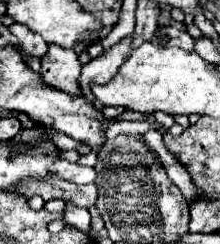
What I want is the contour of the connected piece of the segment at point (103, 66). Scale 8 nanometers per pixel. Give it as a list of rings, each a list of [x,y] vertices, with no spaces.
[[[125,37],[117,45],[113,45],[109,51],[105,51],[101,57],[83,65],[81,79],[79,79],[82,96],[94,102],[95,97],[91,93],[91,84],[103,85],[111,81],[113,75],[117,75],[117,69],[121,67],[121,63],[129,57],[129,53],[131,53],[131,37]]]

